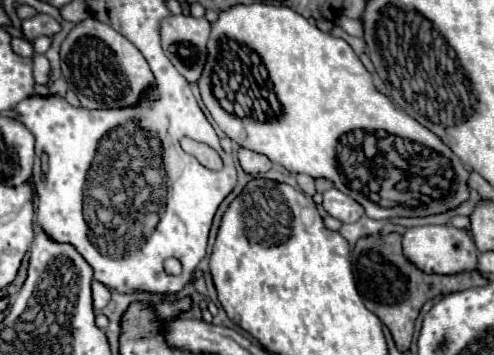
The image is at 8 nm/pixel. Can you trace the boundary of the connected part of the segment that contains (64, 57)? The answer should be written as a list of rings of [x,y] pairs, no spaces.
[[[95,16],[79,22],[61,46],[61,70],[69,88],[87,110],[113,110],[137,106],[139,100],[155,88],[153,72],[143,54],[115,28],[99,22]]]

